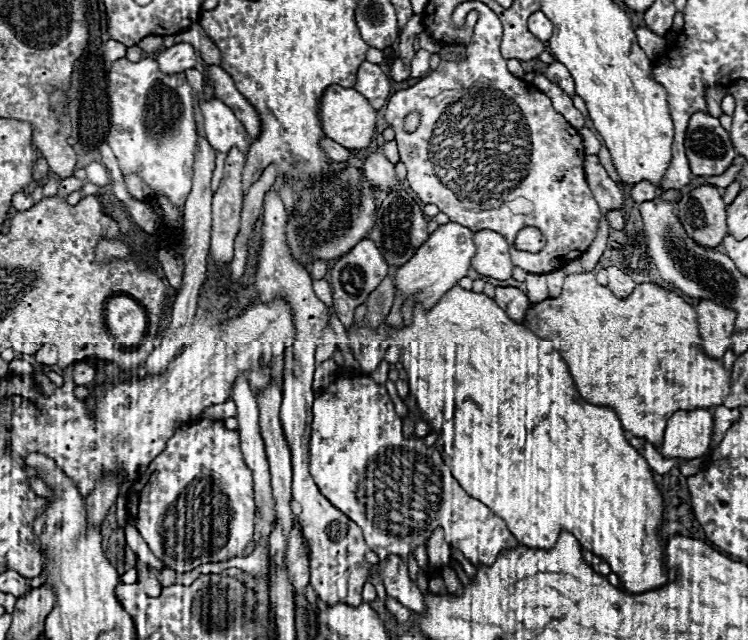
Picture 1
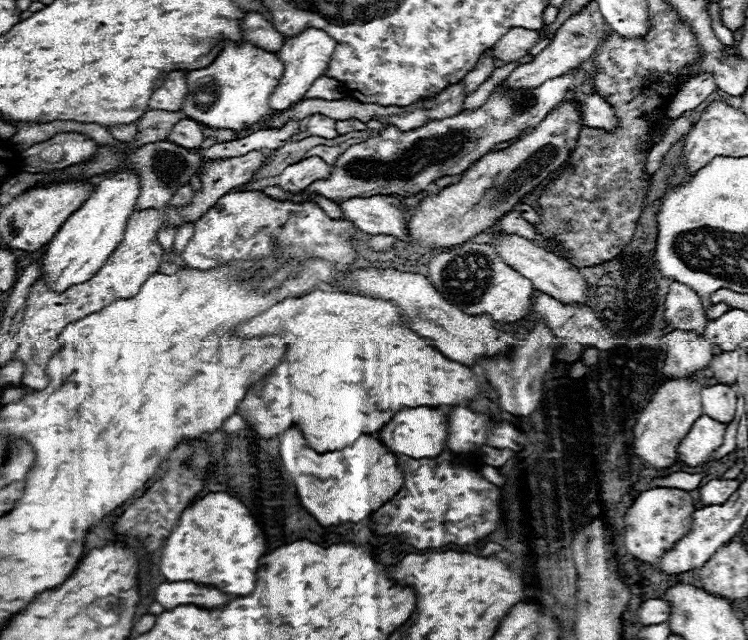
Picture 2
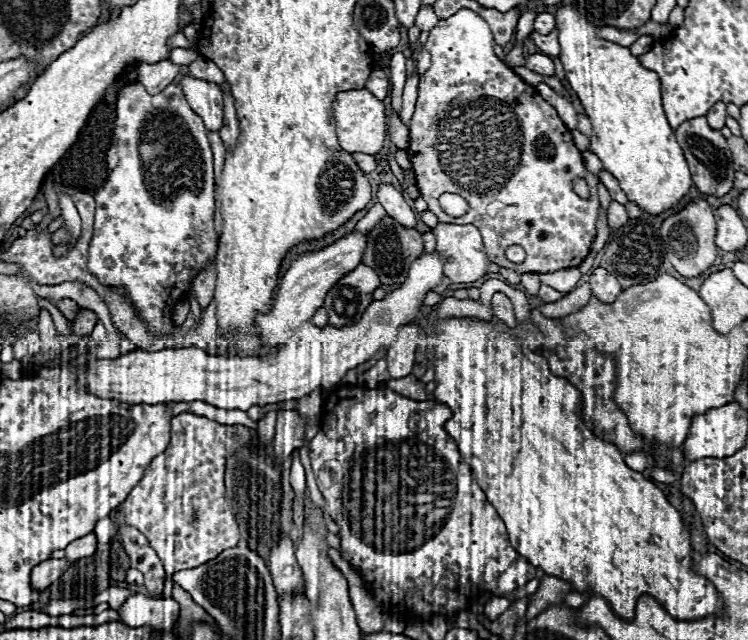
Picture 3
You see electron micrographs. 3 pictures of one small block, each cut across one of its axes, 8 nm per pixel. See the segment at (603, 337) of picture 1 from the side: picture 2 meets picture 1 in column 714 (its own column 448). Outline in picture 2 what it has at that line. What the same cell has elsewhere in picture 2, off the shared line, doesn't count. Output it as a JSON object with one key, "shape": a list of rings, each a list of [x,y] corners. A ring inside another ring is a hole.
{"shape":[[[314,290],[302,298],[286,298],[238,324],[234,330],[234,336],[242,340],[264,334],[276,334],[282,340],[286,346],[284,356],[264,380],[256,382],[249,389],[237,413],[246,421],[247,427],[266,440],[282,434],[290,426],[298,426],[306,438],[306,444],[316,452],[342,450],[354,444],[360,434],[376,434],[402,408],[442,404],[456,406],[460,402],[470,402],[476,396],[476,380],[472,378],[472,370],[448,360],[444,354],[438,354],[432,344],[404,328],[398,308],[392,302],[372,300],[356,294]]]}

